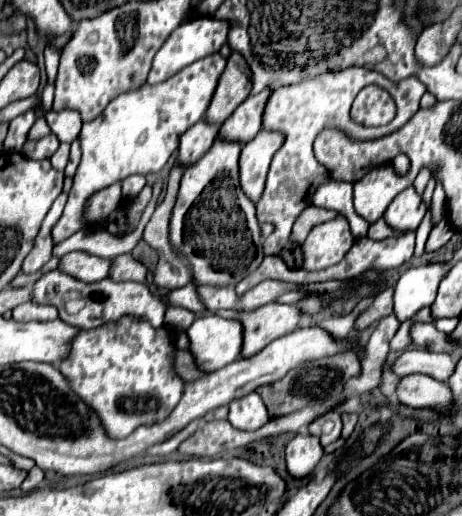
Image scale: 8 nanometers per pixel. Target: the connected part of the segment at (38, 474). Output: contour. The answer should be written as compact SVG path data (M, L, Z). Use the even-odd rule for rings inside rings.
M34 466L30 472L28 472L28 478L22 482L22 490L24 492L30 492L30 490L36 490L44 480L44 470Z

